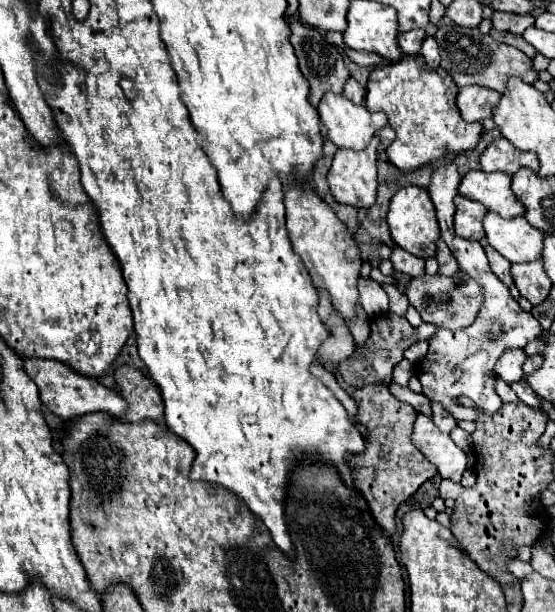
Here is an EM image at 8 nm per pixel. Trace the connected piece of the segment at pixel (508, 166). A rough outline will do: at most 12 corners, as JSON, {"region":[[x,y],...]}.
{"region":[[500,137],[480,155],[486,173],[514,175],[520,167],[538,171],[532,151],[514,149]]}

